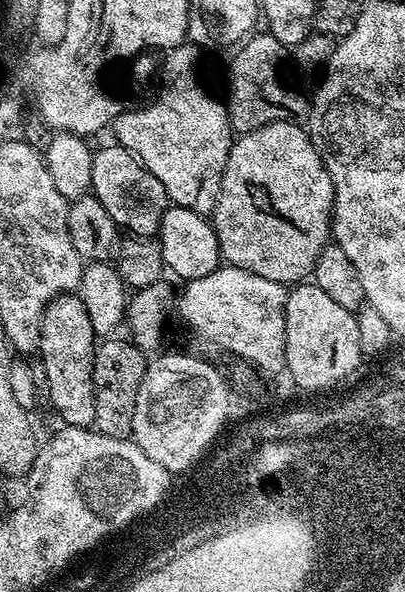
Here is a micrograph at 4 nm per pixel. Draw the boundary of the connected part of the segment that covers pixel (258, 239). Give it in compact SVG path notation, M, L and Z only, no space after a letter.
M275 122L274 124L266 124L254 132L246 132L239 135L233 141L230 148L230 156L226 160L226 168L222 172L222 188L218 192L216 206L212 209L210 215L212 227L218 236L221 259L227 265L238 268L239 270L254 272L254 276L266 276L266 280L274 280L281 284L303 283L311 275L312 270L316 266L318 256L324 250L324 247L329 245L330 235L332 233L332 205L334 204L335 195L336 189L330 180L330 172L326 172L324 162L320 158L320 153L314 148L312 138L301 123Z

